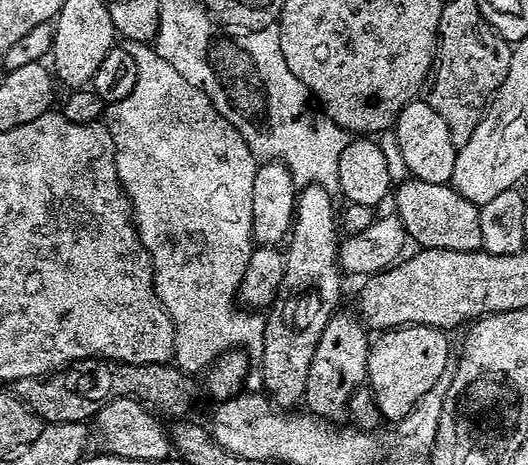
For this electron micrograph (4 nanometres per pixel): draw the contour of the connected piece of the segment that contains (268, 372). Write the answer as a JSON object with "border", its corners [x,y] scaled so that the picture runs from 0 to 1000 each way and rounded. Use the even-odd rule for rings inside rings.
{"border":[[[581,398],[563,417],[557,437],[557,480],[549,488],[542,531],[538,527],[536,606],[530,609],[527,634],[502,675],[504,710],[492,761],[498,828],[494,834],[509,847],[521,871],[544,884],[574,869],[583,832],[583,789],[591,781],[591,763],[598,757],[598,738],[606,738],[606,720],[614,720],[614,703],[642,662],[640,645],[648,639],[652,596],[640,561],[644,467],[636,454],[633,460],[633,432],[617,415],[623,413],[616,404]]]}

